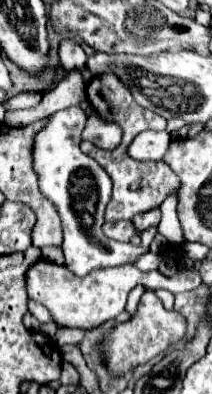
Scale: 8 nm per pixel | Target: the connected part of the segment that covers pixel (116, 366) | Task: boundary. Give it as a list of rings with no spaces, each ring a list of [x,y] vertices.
[[[146,291],[140,299],[138,313],[130,321],[116,325],[112,329],[106,345],[104,345],[104,355],[108,359],[108,369],[112,373],[126,373],[132,367],[138,367],[138,365],[150,361],[158,353],[168,351],[172,347],[172,343],[178,343],[178,341],[184,339],[184,333],[186,333],[184,317],[178,315],[176,311],[166,311],[162,307],[162,303],[158,301],[156,293]]]

